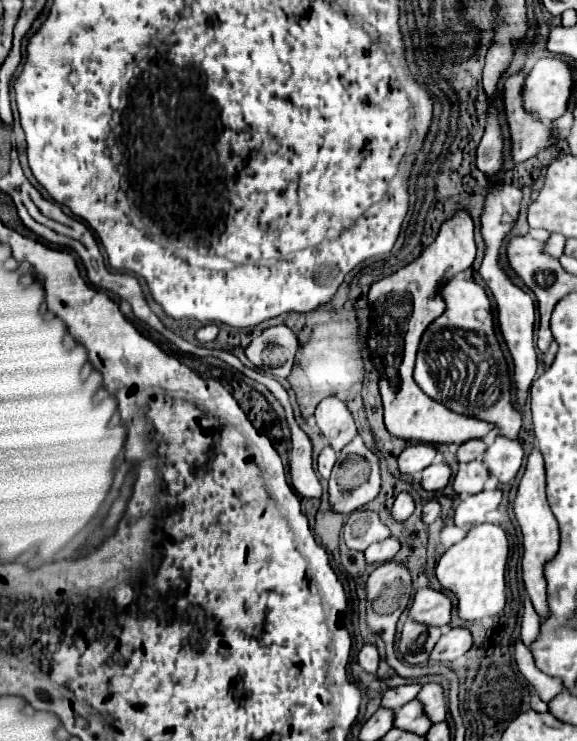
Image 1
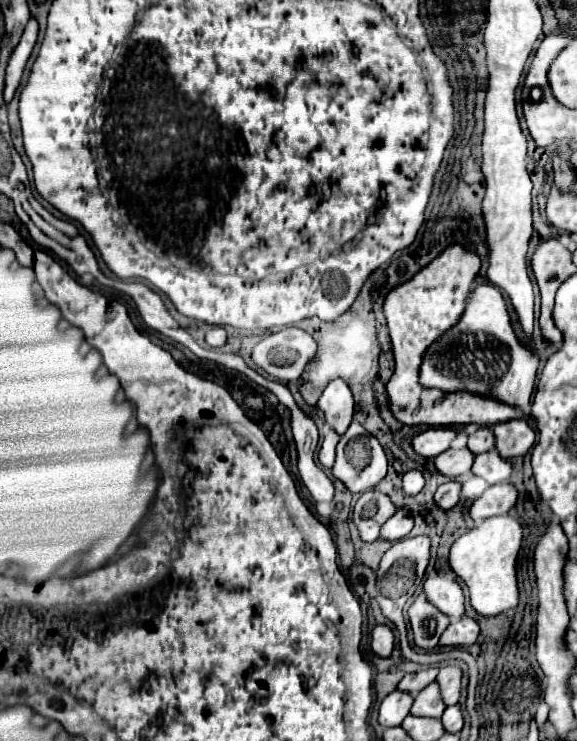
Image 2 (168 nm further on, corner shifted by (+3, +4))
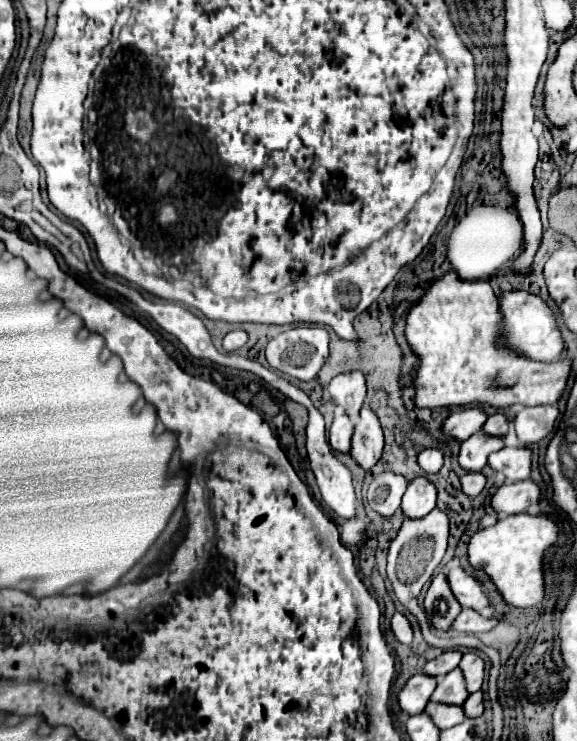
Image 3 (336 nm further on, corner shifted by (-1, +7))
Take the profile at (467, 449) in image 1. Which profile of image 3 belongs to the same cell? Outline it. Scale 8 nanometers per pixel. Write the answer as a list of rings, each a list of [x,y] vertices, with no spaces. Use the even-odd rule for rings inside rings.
[[[494,413],[488,417],[488,421],[482,427],[482,433],[488,433],[490,437],[506,437],[508,433],[508,421],[502,413]]]

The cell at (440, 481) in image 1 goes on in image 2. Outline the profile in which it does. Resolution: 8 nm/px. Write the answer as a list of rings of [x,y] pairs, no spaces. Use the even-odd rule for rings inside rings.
[[[450,448],[436,458],[436,468],[440,474],[444,474],[448,478],[456,478],[464,472],[470,472],[474,458],[476,456],[468,448],[462,448],[462,450]]]

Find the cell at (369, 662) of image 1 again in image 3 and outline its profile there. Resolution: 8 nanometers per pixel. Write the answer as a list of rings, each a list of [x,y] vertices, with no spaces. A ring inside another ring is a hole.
[[[394,613],[390,621],[390,631],[398,643],[404,643],[404,645],[412,643],[412,629],[410,629],[408,619],[402,613]]]

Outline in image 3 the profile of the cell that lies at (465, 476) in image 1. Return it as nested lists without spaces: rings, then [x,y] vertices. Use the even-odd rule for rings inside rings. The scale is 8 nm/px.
[[[504,447],[488,457],[488,465],[508,481],[524,481],[530,477],[532,451],[528,447]]]

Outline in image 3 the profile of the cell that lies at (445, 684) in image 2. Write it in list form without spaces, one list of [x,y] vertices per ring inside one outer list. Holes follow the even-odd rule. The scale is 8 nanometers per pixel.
[[[466,653],[458,665],[464,673],[464,683],[468,693],[474,693],[482,687],[482,679],[484,679],[484,661],[482,657],[478,657],[476,653]]]

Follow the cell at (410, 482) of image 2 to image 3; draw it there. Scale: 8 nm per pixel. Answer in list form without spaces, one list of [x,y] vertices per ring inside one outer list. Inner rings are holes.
[[[424,449],[420,455],[418,455],[418,467],[424,469],[424,473],[428,475],[434,475],[440,471],[442,467],[442,453],[438,449]]]

